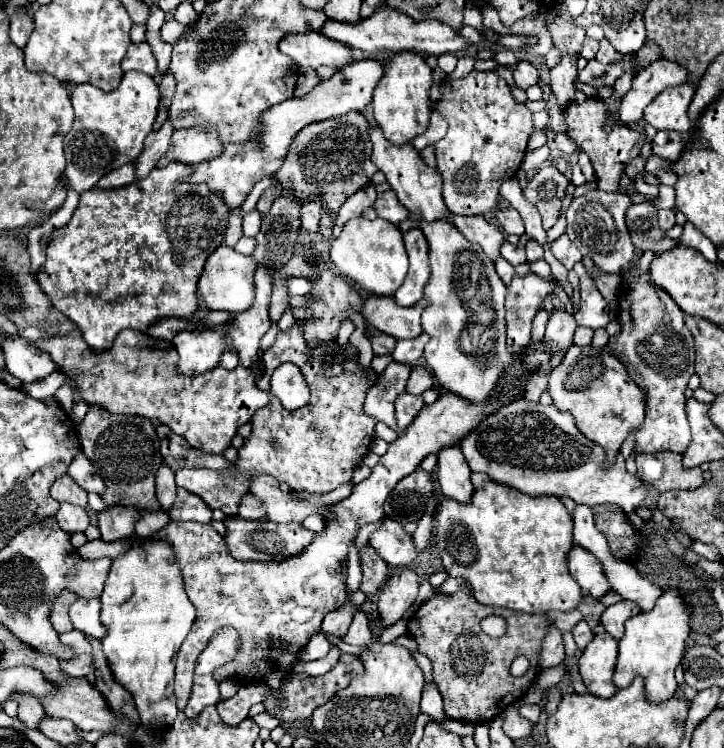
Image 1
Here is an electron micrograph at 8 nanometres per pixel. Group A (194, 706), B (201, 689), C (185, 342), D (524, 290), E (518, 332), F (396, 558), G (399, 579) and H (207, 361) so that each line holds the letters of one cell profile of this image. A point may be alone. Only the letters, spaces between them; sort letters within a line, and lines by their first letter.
A B
C H
D E
F
G

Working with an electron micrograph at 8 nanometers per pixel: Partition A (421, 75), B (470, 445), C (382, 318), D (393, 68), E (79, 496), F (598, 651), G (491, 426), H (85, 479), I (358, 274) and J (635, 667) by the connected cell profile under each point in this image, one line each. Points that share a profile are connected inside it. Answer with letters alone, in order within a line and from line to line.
A D
B G
C
E
F
H
I
J

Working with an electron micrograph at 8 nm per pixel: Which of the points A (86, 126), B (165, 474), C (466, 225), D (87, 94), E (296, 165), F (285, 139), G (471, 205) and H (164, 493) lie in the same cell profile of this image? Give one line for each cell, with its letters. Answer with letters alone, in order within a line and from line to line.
A D
B H
C
E
F
G

